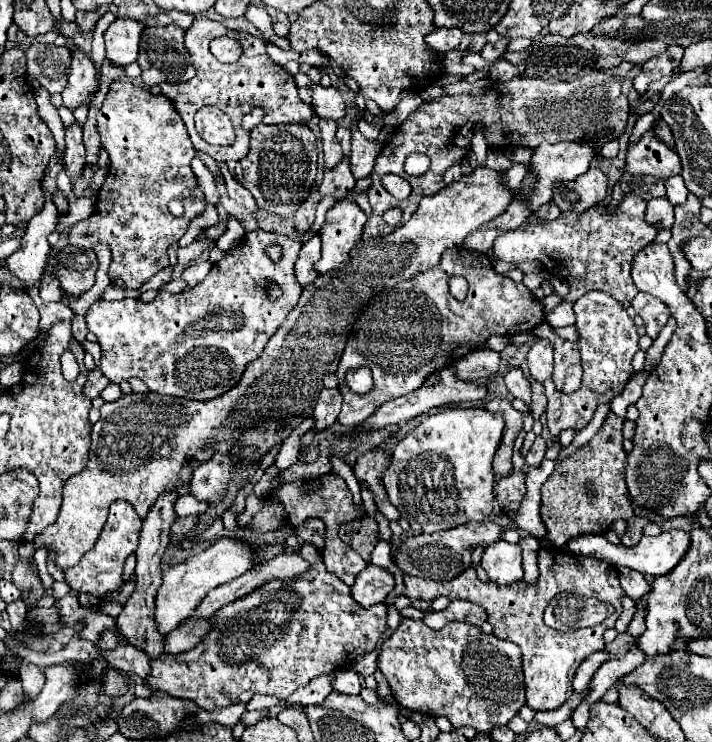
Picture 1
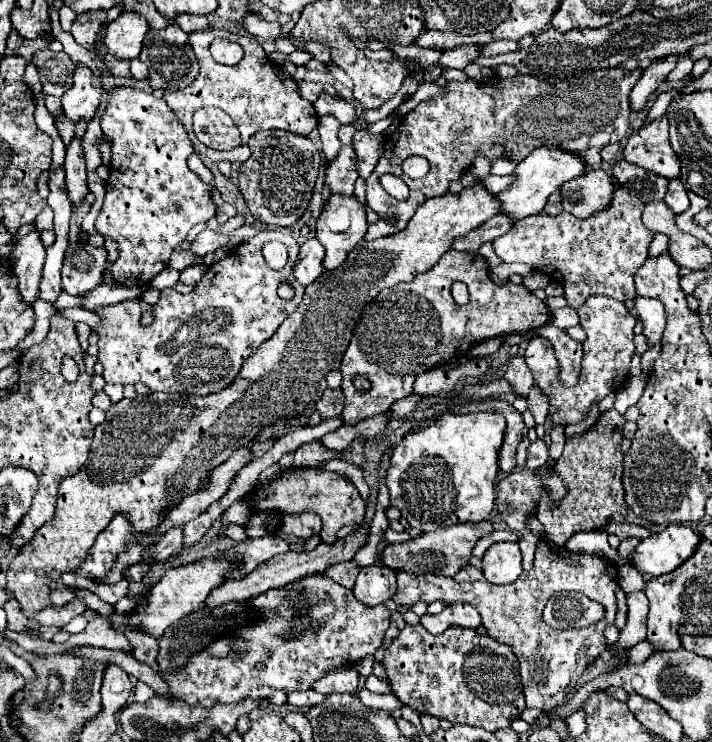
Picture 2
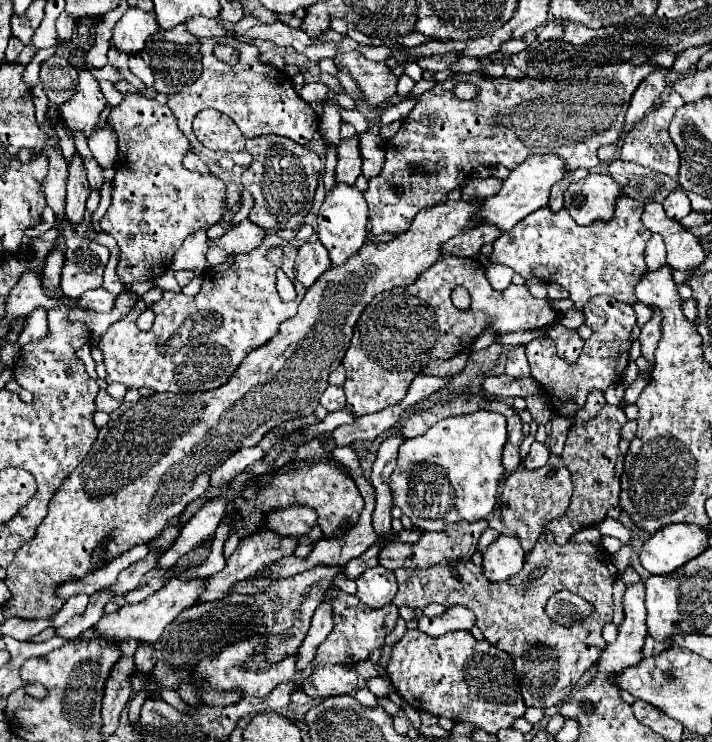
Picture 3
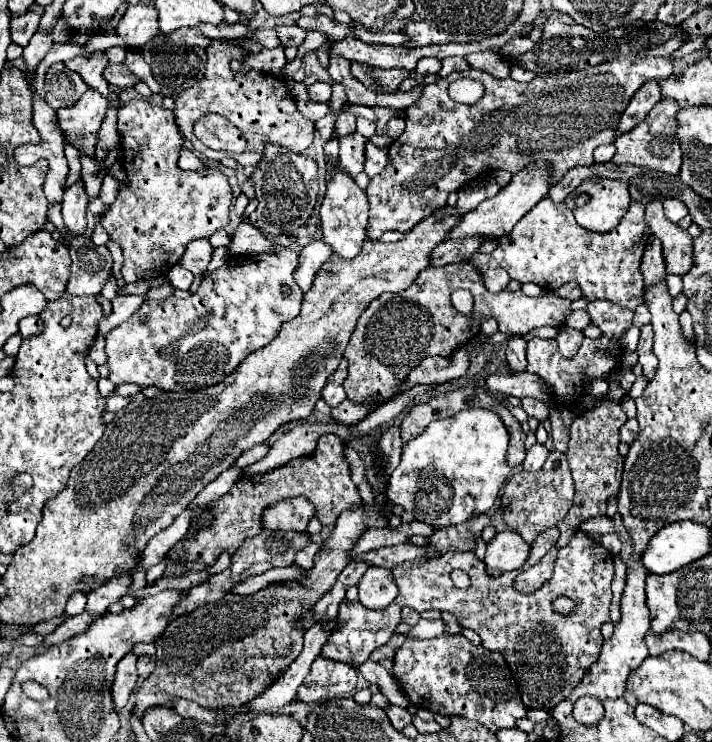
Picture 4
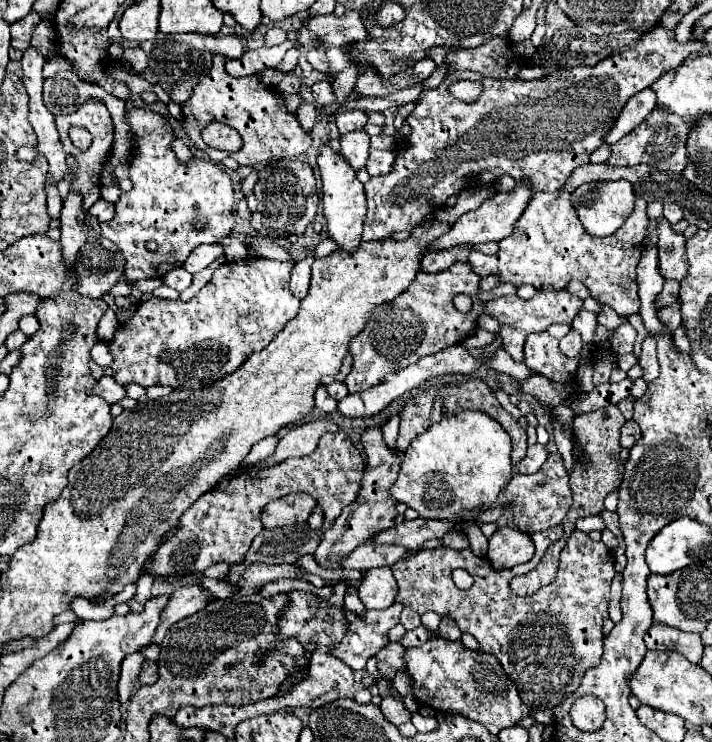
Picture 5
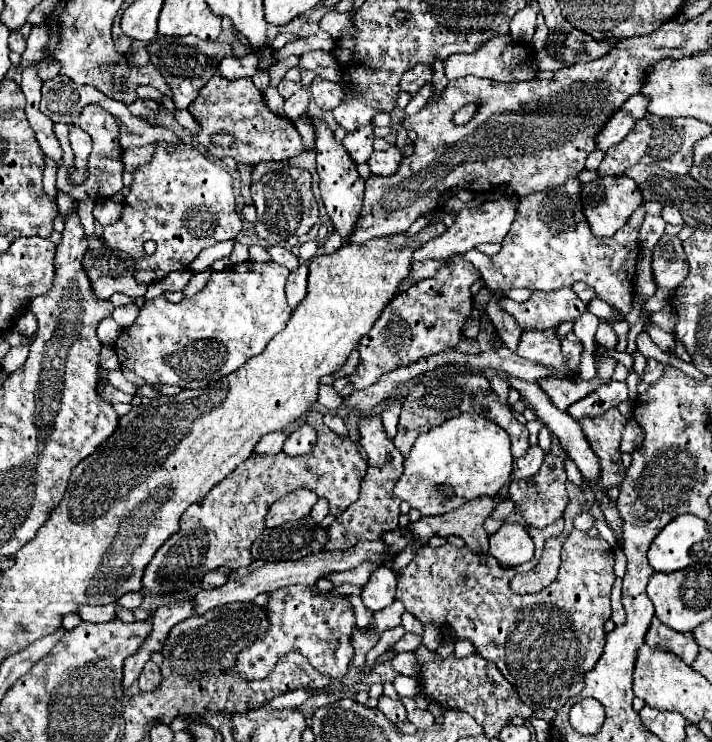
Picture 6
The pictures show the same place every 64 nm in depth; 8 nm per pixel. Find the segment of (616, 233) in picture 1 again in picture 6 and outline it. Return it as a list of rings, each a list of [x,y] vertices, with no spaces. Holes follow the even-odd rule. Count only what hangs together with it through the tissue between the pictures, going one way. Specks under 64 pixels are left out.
[[[576,176],[568,178],[566,184],[562,184],[560,188],[556,188],[550,198],[560,196],[562,200],[568,200],[570,204],[576,206],[574,214],[566,216],[566,212],[550,212],[550,218],[558,218],[558,220],[542,220],[548,218],[548,210],[546,210],[546,194],[544,192],[534,192],[530,196],[520,198],[518,208],[516,208],[516,220],[510,228],[510,234],[504,238],[502,242],[502,250],[496,256],[484,256],[478,250],[470,250],[468,254],[468,262],[474,264],[474,268],[480,272],[484,284],[488,290],[502,290],[508,292],[512,288],[528,288],[528,290],[556,290],[562,286],[572,286],[574,282],[584,282],[588,286],[592,286],[598,294],[598,298],[602,298],[604,302],[616,306],[622,316],[626,316],[632,308],[632,296],[634,296],[634,270],[636,270],[636,260],[638,260],[638,252],[640,252],[640,242],[638,242],[638,230],[640,224],[644,220],[644,208],[640,206],[628,220],[628,224],[624,228],[620,228],[614,236],[610,238],[598,238],[592,234],[586,218],[582,216],[582,206],[580,206],[580,190],[582,190],[582,182],[576,182]]]

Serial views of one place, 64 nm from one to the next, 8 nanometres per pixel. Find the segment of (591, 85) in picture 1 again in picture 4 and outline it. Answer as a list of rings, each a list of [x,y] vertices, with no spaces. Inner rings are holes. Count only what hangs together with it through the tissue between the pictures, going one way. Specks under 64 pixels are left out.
[[[630,54],[628,58],[616,58],[598,66],[588,66],[584,70],[572,70],[564,76],[538,76],[528,84],[516,82],[512,78],[498,80],[490,74],[484,74],[482,70],[470,68],[452,72],[446,78],[424,86],[420,98],[404,112],[404,134],[388,146],[390,160],[386,170],[376,178],[370,178],[370,184],[366,188],[370,202],[370,220],[366,226],[368,240],[380,240],[380,236],[388,230],[408,232],[420,220],[428,218],[434,210],[442,208],[450,192],[458,192],[470,180],[474,182],[494,170],[508,170],[516,174],[518,170],[524,170],[524,166],[544,160],[550,164],[552,174],[548,182],[554,186],[554,182],[560,182],[560,178],[570,168],[594,164],[594,148],[614,142],[620,114],[626,110],[634,92],[640,90],[640,86],[644,86],[648,80],[668,78],[672,70],[672,56],[638,58],[636,54]],[[458,78],[472,78],[486,84],[484,96],[474,104],[454,102],[448,96],[448,84]]]

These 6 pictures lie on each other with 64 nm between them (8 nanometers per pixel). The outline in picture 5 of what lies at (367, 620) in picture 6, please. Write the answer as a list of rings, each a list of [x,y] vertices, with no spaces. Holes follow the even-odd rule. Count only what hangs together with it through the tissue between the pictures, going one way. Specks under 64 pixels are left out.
[[[348,588],[346,590],[346,594],[344,594],[344,608],[346,610],[352,610],[356,616],[362,616],[364,618],[366,608],[364,608],[364,604],[358,598],[358,590],[356,588]]]

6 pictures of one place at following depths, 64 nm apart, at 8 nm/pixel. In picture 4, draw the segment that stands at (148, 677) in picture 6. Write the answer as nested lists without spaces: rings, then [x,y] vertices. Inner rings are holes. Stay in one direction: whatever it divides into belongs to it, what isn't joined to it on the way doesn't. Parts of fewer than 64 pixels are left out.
[[[140,656],[140,658],[138,658],[138,674],[140,674],[140,678],[146,680],[146,678],[152,674],[154,666],[156,666],[154,658],[150,658],[150,656]]]

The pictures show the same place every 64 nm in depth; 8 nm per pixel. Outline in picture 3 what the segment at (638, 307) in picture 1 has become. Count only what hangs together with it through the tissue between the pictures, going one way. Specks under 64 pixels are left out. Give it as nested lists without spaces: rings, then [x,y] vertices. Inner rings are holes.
[[[654,310],[652,312],[652,320],[648,324],[642,326],[642,334],[640,334],[640,348],[642,348],[642,356],[650,362],[650,370],[654,366],[654,350],[656,344],[660,340],[660,312]]]

